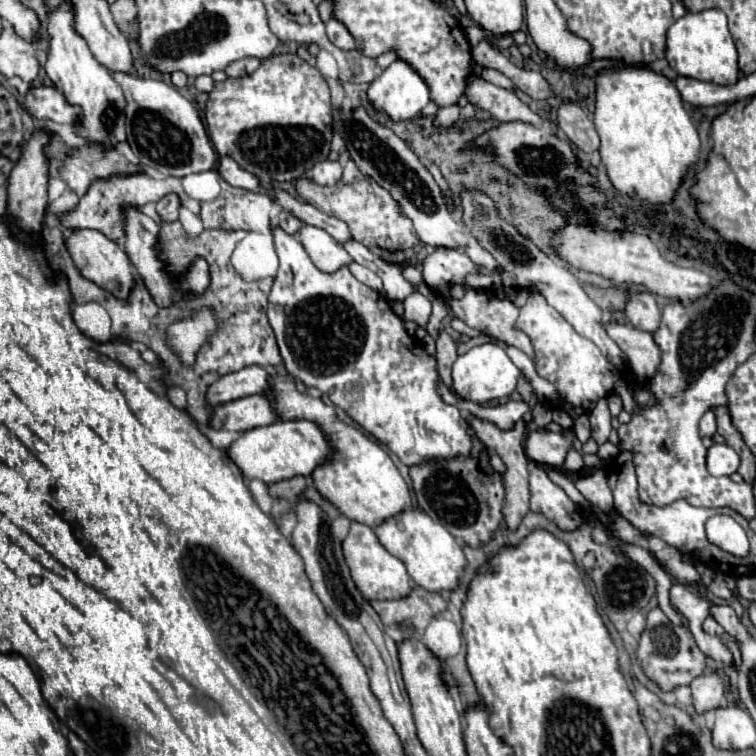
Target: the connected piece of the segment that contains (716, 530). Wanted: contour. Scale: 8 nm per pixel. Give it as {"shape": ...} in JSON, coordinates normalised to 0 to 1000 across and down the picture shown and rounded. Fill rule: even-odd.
{"shape":[[[942,683],[934,690],[934,709],[944,722],[950,722],[952,728],[958,728],[963,733],[971,733],[971,735],[989,733],[987,704],[966,683]]]}

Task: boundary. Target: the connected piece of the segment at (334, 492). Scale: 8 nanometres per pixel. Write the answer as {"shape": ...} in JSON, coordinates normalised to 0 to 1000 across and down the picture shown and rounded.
{"shape":[[[378,495],[357,497],[357,513],[352,516],[352,524],[357,526],[360,540],[370,556],[415,556],[415,561],[421,561],[421,566],[437,577],[437,587],[442,587],[442,603],[437,603],[437,614],[423,614],[413,624],[413,632],[421,651],[437,661],[458,685],[495,698],[511,685],[542,672],[540,643],[516,603],[476,566],[450,556],[444,542],[429,534],[423,524],[410,524],[394,516],[392,505]]]}

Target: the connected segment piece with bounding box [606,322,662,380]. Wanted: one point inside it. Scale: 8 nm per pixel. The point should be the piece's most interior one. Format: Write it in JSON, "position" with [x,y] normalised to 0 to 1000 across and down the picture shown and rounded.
{"position":[852,470]}

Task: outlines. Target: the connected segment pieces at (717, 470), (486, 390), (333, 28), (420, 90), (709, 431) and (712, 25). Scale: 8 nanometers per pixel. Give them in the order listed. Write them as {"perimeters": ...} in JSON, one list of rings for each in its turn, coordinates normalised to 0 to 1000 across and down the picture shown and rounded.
{"perimeters":[[[[944,587],[937,595],[934,616],[942,630],[968,630],[979,616],[979,603],[960,587]]],[[[640,455],[640,458],[630,458],[619,468],[603,474],[603,479],[598,484],[598,513],[614,529],[622,529],[630,534],[643,534],[648,529],[675,524],[683,513],[685,497],[688,497],[688,489],[680,484],[680,479],[672,474],[672,468],[661,458]]],[[[437,24],[431,29],[431,45],[434,45],[434,50],[437,50],[437,56],[442,61],[447,61],[452,66],[468,66],[468,50],[466,50],[466,45],[444,24]]],[[[521,79],[489,111],[487,132],[519,161],[534,161],[556,151],[569,124],[561,106],[534,79]]],[[[934,545],[929,553],[926,553],[926,577],[944,577],[947,574],[947,553],[944,553],[944,545]]],[[[931,13],[923,19],[910,16],[884,37],[881,50],[881,79],[899,101],[942,111],[971,111],[971,106],[976,106],[976,71],[955,13]]]]}

